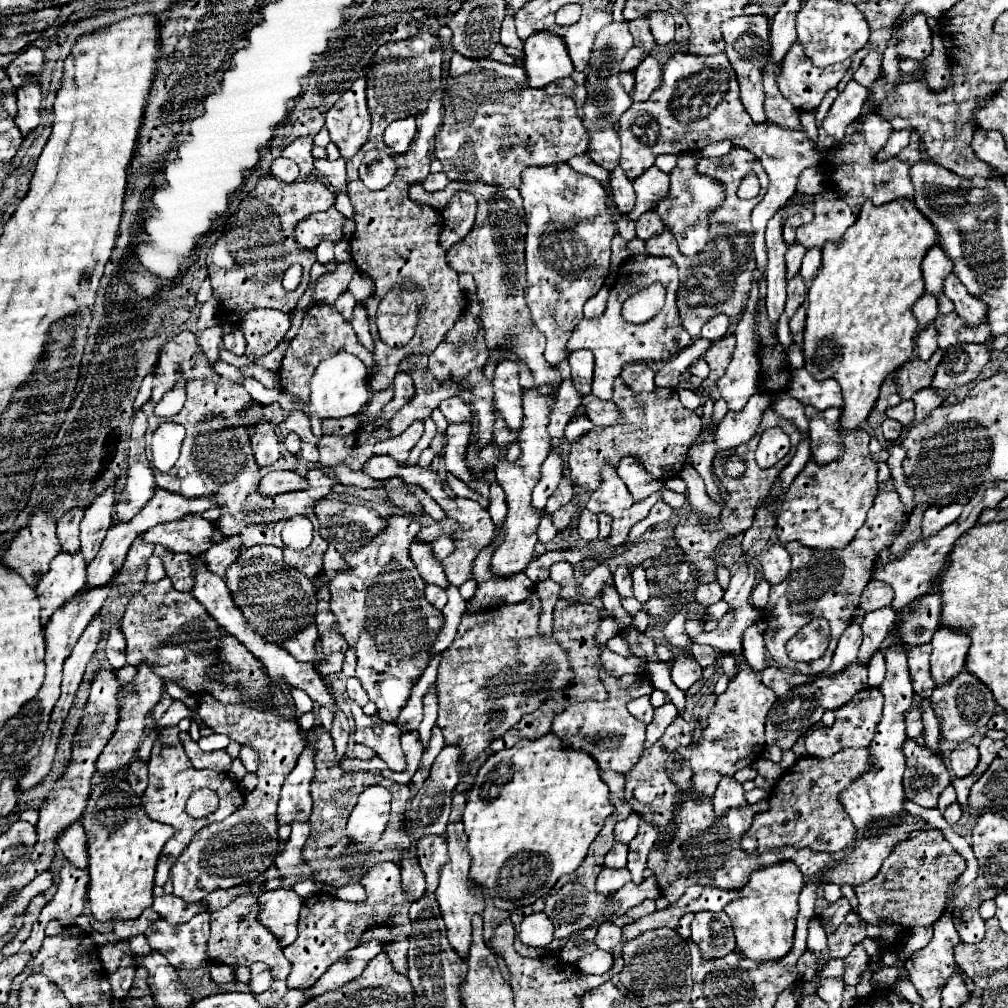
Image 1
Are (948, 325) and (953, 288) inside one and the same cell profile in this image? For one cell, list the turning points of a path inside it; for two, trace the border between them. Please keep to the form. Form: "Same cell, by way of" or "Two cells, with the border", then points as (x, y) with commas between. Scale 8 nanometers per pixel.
Two cells, with the border (955, 311), (956, 314), (962, 319), (962, 322), (968, 328), (979, 328), (985, 321), (987, 321)

